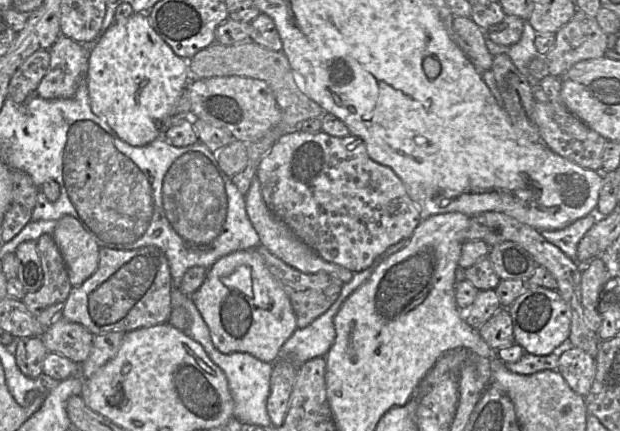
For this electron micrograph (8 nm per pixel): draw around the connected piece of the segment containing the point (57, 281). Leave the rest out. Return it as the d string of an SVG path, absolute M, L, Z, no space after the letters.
M41 235L37 240L37 249L44 274L43 283L37 291L25 293L22 301L36 319L49 328L61 316L73 287L52 235Z

